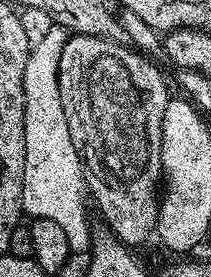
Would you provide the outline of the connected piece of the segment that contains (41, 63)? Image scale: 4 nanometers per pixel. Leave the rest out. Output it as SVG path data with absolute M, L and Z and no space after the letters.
M53 26L43 41L32 44L27 57L27 69L23 69L27 153L23 165L21 210L30 220L55 221L55 225L63 228L63 234L67 236L70 252L75 252L88 251L91 247L90 204L87 202L85 168L71 137L71 129L67 129L67 117L63 113L63 101L57 88L57 66L66 38L64 27Z

